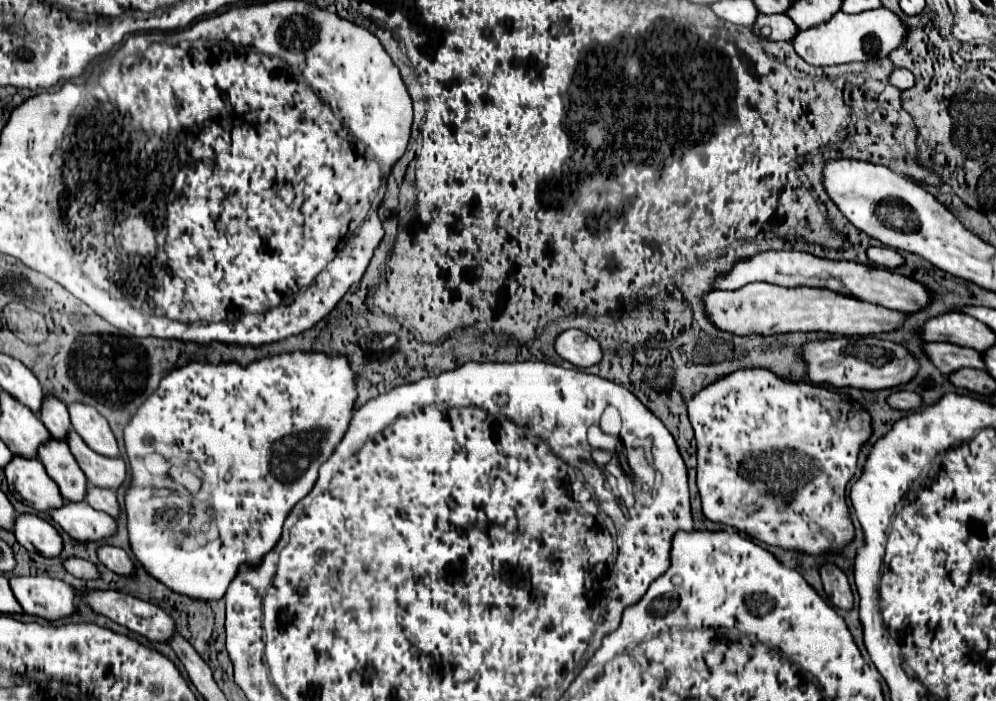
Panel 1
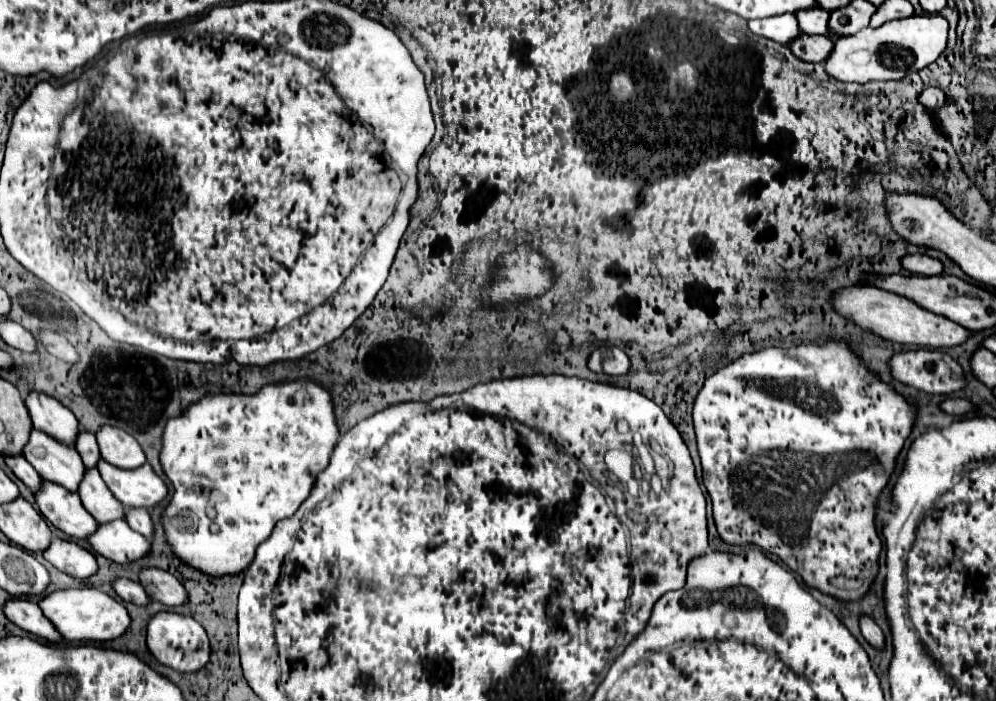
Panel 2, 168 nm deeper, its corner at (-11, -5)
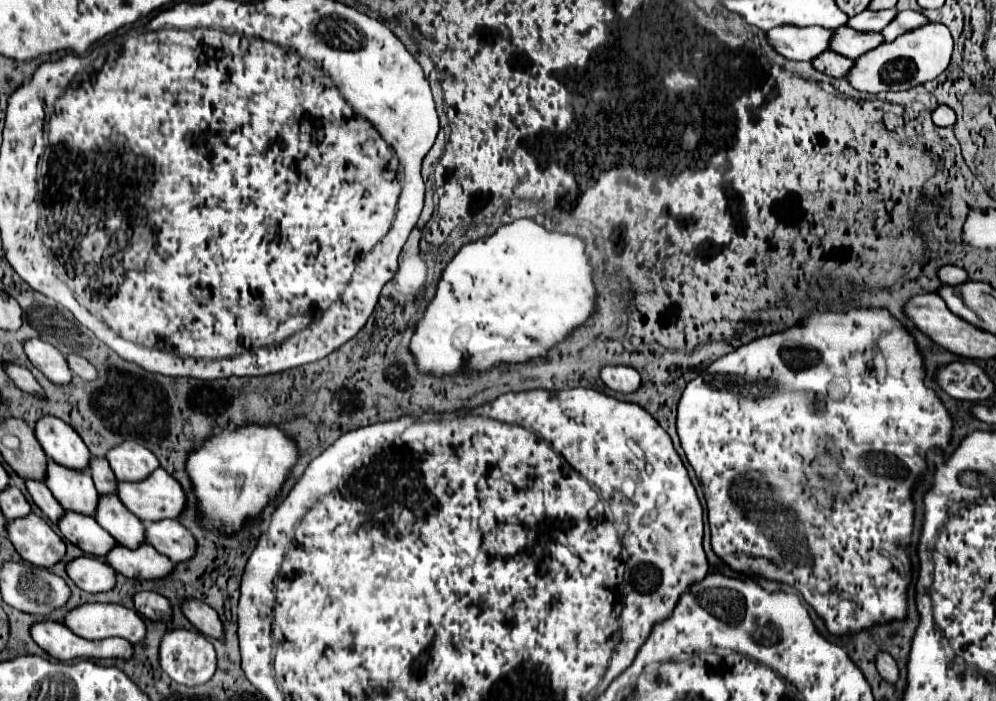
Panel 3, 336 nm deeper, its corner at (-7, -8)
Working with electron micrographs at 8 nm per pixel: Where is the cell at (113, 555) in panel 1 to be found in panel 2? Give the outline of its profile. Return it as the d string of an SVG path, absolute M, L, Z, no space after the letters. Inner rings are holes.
M143 568L139 572L139 582L153 600L159 600L167 606L181 606L187 602L185 588L177 582L175 576L161 568Z

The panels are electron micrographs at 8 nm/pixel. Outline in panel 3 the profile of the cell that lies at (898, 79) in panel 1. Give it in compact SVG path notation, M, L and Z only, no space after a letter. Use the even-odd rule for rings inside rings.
M939 105L935 111L933 111L933 123L939 125L939 127L953 127L955 125L955 111L945 107L945 105Z

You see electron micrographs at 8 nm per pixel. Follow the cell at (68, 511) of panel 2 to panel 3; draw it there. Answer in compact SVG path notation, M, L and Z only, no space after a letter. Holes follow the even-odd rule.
M65 511L59 521L59 529L65 539L95 557L105 557L111 547L117 547L117 541L95 519L81 513Z

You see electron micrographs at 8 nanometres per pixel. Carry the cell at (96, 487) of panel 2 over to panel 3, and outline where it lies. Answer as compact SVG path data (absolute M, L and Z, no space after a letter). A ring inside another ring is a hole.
M101 495L99 497L95 521L105 531L109 531L109 535L113 535L117 539L117 543L123 545L123 547L135 549L135 547L139 547L147 541L147 539L143 539L145 525L141 523L141 519L137 519L121 503L121 499L115 497L115 495Z

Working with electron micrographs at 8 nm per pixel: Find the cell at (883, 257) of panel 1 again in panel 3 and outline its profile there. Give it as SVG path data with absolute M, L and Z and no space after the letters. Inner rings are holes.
M951 265L941 267L941 269L939 269L939 277L941 277L941 281L947 283L947 285L963 285L963 283L969 281L969 275L967 275L965 269L961 269L961 267L951 267Z

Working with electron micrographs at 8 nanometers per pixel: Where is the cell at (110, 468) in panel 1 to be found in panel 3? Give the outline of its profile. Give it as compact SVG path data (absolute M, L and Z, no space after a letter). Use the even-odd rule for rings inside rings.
M157 469L151 477L139 483L119 483L117 495L123 505L145 523L179 519L187 505L187 497L179 481L163 469Z

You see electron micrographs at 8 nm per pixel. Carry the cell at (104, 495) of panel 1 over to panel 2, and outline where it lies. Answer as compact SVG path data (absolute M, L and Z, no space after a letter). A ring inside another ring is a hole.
M125 508L125 522L135 532L141 532L143 536L151 538L151 534L153 534L153 522L151 522L151 516L147 514L145 508Z

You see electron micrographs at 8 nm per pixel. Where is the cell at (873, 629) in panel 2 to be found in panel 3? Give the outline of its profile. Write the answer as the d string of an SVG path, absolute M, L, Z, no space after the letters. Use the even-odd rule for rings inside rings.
M879 653L877 655L877 671L891 685L895 685L897 679L899 679L899 667L889 653Z

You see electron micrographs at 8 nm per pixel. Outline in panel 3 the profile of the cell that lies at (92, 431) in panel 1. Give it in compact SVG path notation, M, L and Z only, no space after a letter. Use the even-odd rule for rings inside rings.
M125 441L113 447L107 453L107 461L119 481L131 481L131 483L143 481L155 469L159 469L159 459L147 447L133 441Z

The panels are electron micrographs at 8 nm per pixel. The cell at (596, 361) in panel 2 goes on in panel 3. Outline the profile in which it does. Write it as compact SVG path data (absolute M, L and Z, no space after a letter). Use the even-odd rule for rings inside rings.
M603 367L601 369L601 379L603 383L617 391L617 393L635 393L639 389L639 383L641 383L641 377L639 373L633 369L633 367Z

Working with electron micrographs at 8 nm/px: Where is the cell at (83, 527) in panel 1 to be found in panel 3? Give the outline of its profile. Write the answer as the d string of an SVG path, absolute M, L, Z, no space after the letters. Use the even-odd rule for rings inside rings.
M143 543L139 549L127 549L117 545L109 551L107 563L121 575L131 579L165 579L175 571L175 563L163 553L155 551L151 543Z

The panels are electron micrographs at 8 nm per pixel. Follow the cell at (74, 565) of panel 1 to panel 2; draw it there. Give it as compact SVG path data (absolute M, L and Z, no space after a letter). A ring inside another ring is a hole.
M113 578L113 580L111 580L111 586L113 586L113 590L121 596L121 600L125 600L125 602L133 602L133 604L139 604L139 606L151 602L151 598L149 598L147 592L143 590L143 586L137 584L137 582L133 582L133 580Z

